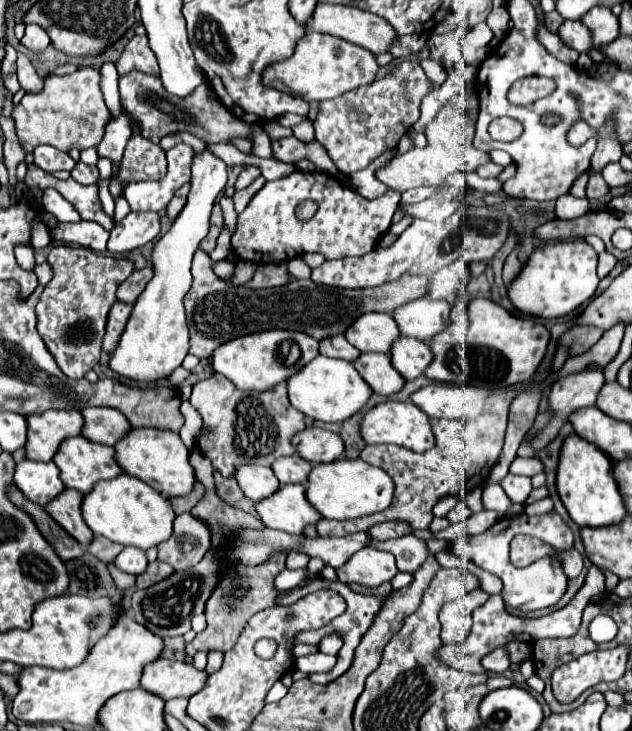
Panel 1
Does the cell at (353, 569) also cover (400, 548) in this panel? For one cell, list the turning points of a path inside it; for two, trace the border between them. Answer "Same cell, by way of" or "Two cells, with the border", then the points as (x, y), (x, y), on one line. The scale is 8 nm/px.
Two cells, with the border (369, 545), (372, 548), (377, 548), (378, 550), (392, 553), (397, 561), (397, 569), (399, 569), (399, 572)

